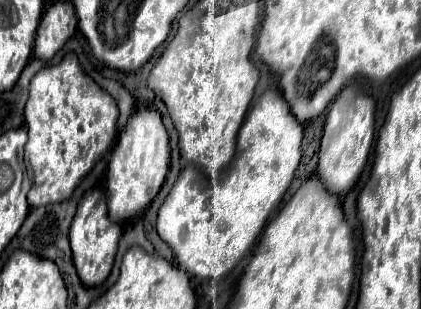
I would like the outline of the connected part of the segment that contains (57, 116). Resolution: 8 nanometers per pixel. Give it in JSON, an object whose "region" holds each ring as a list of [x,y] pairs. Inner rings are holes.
{"region":[[[67,54],[61,64],[43,68],[33,80],[25,106],[25,124],[29,140],[25,146],[25,166],[31,172],[29,206],[47,206],[65,202],[77,184],[113,146],[117,136],[117,102],[89,78],[75,54]]]}

